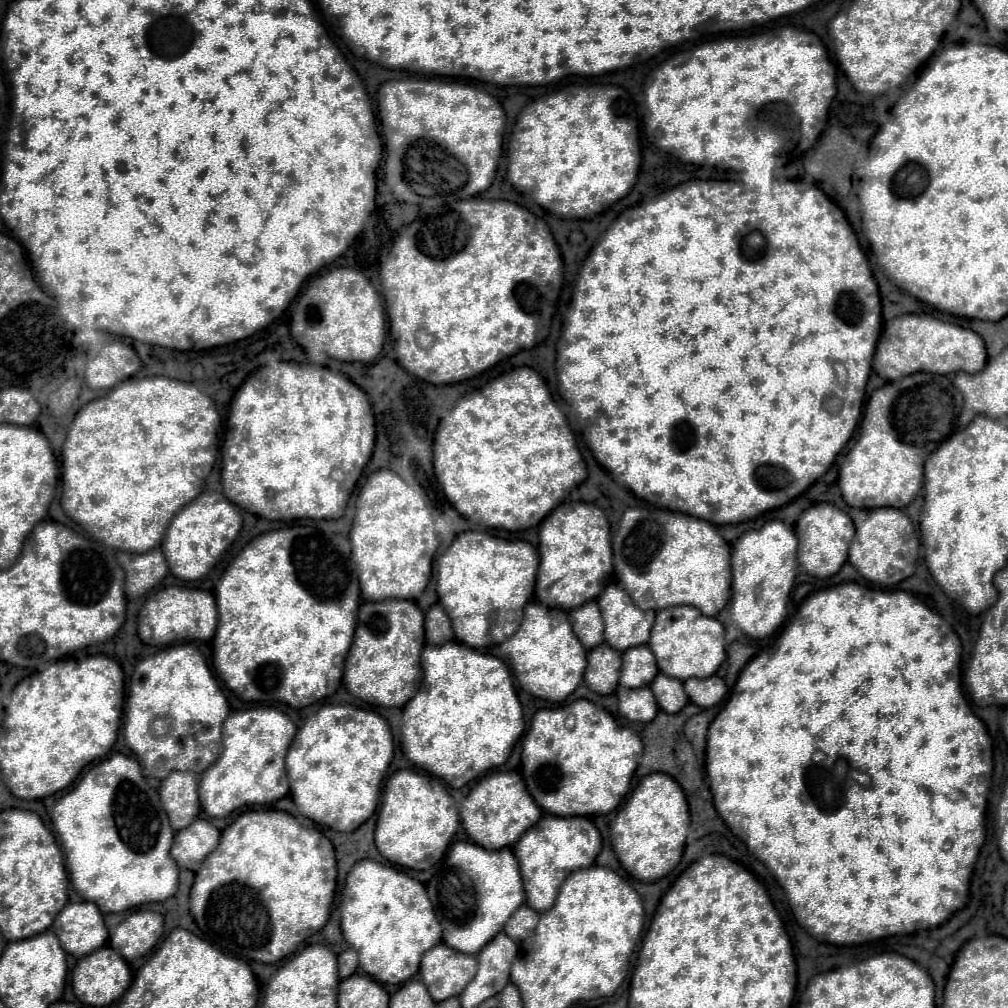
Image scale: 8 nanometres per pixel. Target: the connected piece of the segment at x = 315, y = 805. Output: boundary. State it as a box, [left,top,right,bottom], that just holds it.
[285,704,395,831]

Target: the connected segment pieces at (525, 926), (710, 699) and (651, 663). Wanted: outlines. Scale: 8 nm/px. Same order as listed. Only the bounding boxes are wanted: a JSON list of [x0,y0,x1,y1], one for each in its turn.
[[503,905,539,941],[683,675,727,707],[619,645,659,687]]

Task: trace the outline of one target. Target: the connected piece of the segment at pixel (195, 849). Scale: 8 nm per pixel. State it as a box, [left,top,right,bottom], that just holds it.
[171,819,221,871]

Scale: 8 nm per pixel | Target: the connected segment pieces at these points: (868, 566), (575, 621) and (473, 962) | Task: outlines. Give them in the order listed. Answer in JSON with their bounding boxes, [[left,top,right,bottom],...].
[[849,507,919,585],[569,601,603,649],[421,943,477,1001]]

